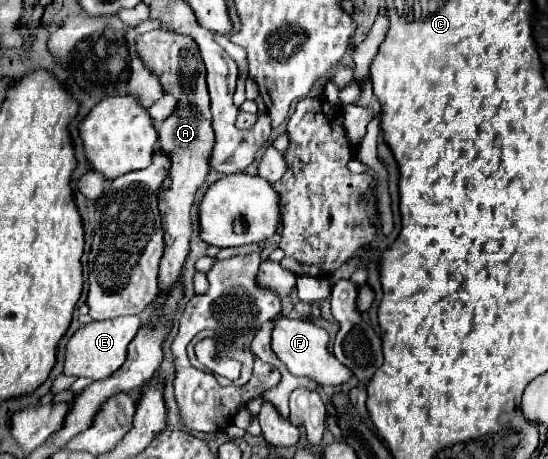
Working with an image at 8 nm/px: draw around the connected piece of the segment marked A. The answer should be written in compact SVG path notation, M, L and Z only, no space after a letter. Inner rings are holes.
M153 29L149 33L137 35L135 41L135 51L139 53L139 59L143 61L143 65L147 65L147 69L151 69L151 73L155 73L163 85L165 93L171 93L179 103L181 109L175 109L175 113L171 113L171 117L167 117L167 121L161 123L157 135L159 135L159 153L167 153L167 157L171 157L171 169L167 173L167 185L159 189L159 213L163 217L163 241L165 241L165 251L159 263L159 295L163 297L163 293L167 293L167 289L171 287L171 283L177 283L181 277L181 269L183 263L189 255L189 237L191 237L191 205L195 201L195 193L199 189L199 185L205 181L209 169L207 169L207 157L211 157L211 141L215 141L215 135L211 133L211 111L209 111L209 93L207 93L207 83L205 83L205 69L203 69L203 61L199 57L199 49L195 45L195 41L191 37L185 37L181 33L175 31L167 31L167 29Z

